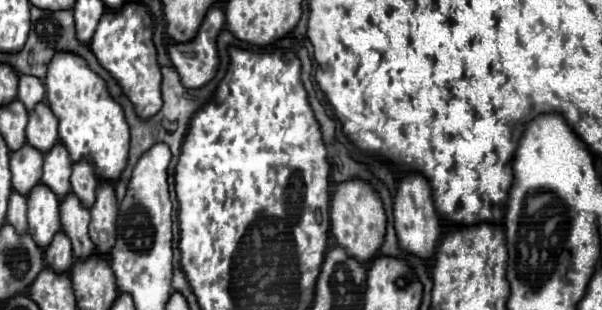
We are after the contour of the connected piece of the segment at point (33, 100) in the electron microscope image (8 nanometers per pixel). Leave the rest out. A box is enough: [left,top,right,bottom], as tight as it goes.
[18,76,46,112]

